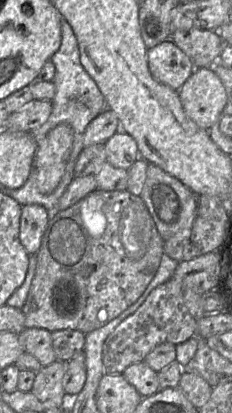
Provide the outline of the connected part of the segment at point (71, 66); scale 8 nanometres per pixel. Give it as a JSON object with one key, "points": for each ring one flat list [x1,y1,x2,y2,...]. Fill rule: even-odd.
{"points":[[61,18,61,45,52,55,50,60,55,65,55,76,53,82,55,85,55,118,59,118,62,123,68,123,74,134,72,145,72,159,78,159,84,149,83,138,86,127,102,111,107,109,106,100,98,88,96,82,83,68,80,63,80,52,76,36,70,24]]}

